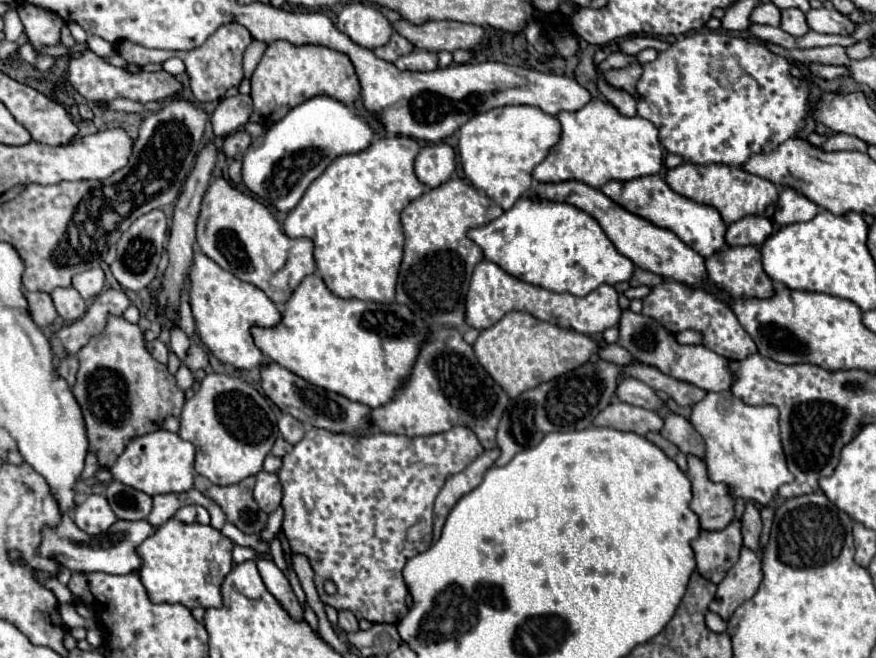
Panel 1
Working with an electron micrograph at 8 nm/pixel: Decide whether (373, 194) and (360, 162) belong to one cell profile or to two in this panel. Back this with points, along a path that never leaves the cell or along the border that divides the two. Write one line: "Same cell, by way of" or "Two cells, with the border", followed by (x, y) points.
Same cell, by way of (352, 177)

